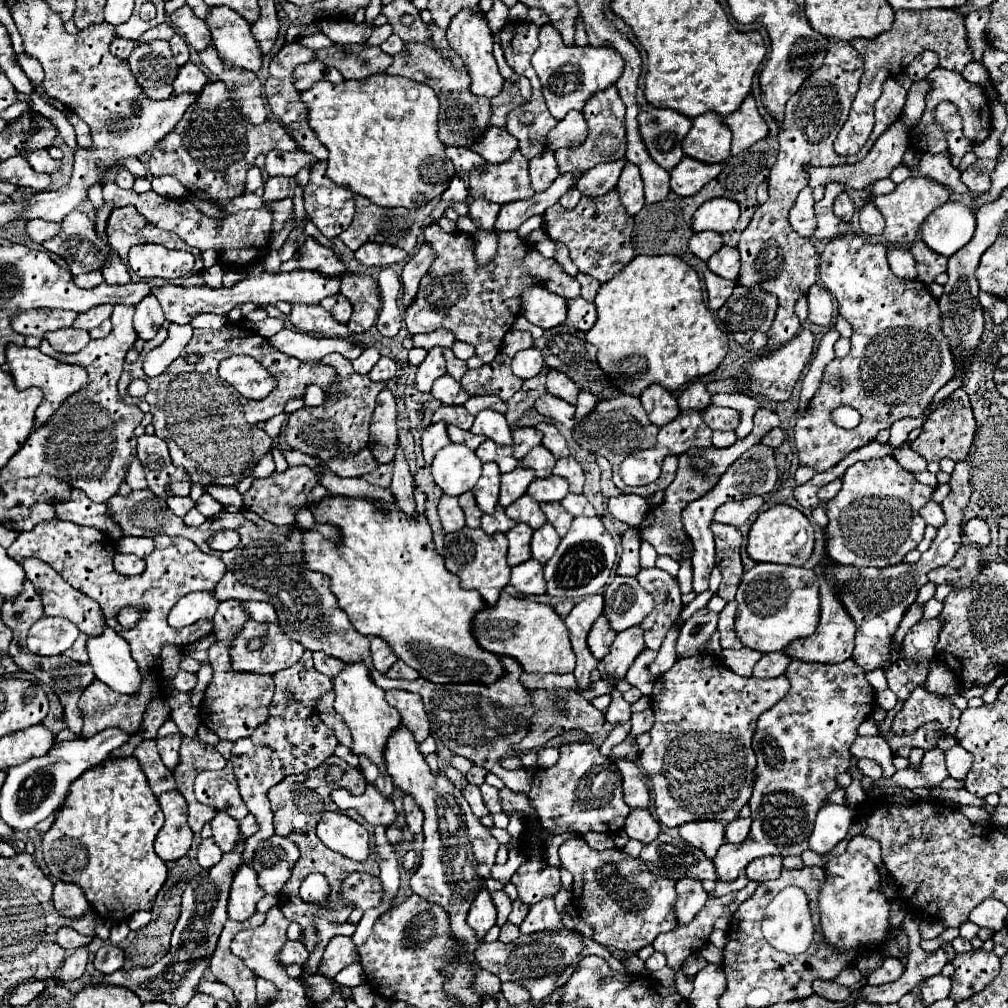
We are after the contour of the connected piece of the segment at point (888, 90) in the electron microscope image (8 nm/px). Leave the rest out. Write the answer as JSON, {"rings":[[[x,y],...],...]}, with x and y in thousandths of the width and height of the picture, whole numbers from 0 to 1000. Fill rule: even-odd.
{"rings":[[[822,42],[818,62],[813,69],[809,69],[795,87],[783,97],[779,107],[779,119],[773,125],[773,153],[771,161],[765,167],[763,175],[763,198],[753,204],[743,224],[737,228],[733,238],[733,252],[735,252],[735,270],[733,280],[737,284],[755,284],[757,288],[765,290],[773,298],[773,308],[763,325],[763,341],[761,347],[773,345],[775,341],[783,339],[793,325],[795,319],[789,313],[789,300],[803,290],[803,286],[811,278],[811,250],[803,236],[795,236],[783,222],[783,208],[791,196],[791,192],[801,185],[803,171],[801,167],[811,165],[830,165],[830,163],[848,163],[858,157],[858,153],[866,147],[870,137],[894,117],[894,109],[898,105],[900,89],[890,83],[888,77],[876,81],[876,109],[874,115],[868,119],[868,127],[860,143],[848,155],[832,155],[826,149],[826,141],[830,131],[840,119],[842,105],[848,97],[852,77],[856,73],[856,60],[854,54],[842,42]]]}

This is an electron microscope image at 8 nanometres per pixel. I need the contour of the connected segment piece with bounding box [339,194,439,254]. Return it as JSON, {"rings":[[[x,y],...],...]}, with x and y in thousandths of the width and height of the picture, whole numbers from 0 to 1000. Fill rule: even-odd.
{"rings":[[[352,192],[352,214],[350,214],[350,220],[348,224],[336,234],[336,238],[348,246],[350,250],[358,246],[358,242],[364,242],[364,240],[376,240],[376,242],[388,242],[388,244],[394,244],[398,248],[402,248],[404,252],[410,252],[412,250],[412,244],[414,244],[414,238],[420,230],[420,222],[422,222],[422,216],[428,212],[428,208],[436,202],[436,196],[428,198],[426,202],[418,204],[418,206],[412,206],[412,208],[404,208],[404,206],[378,206],[378,204],[372,204],[368,202],[364,196],[360,194],[354,194]]]}

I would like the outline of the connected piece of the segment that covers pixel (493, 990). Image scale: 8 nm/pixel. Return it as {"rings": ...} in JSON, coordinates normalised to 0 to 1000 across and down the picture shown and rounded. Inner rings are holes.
{"rings":[[[473,962],[473,972],[471,972],[471,978],[469,978],[477,988],[479,992],[487,986],[487,988],[493,988],[495,982],[497,982],[497,974],[493,968],[485,966],[483,962]]]}

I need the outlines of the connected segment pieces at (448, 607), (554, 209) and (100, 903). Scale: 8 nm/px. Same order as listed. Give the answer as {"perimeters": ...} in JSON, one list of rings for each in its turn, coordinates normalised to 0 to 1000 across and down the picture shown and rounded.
{"perimeters":[[[[411,483],[414,514],[402,514],[398,506],[380,506],[362,494],[324,492],[314,500],[309,500],[309,508],[314,520],[330,520],[336,524],[338,538],[328,538],[313,526],[301,528],[301,554],[307,565],[316,567],[328,575],[328,585],[334,591],[336,603],[346,611],[350,623],[360,631],[378,631],[384,641],[404,661],[412,663],[420,673],[436,679],[445,677],[475,677],[489,679],[499,671],[497,659],[491,649],[473,641],[467,629],[469,611],[481,603],[481,597],[473,585],[457,583],[451,569],[441,563],[439,552],[432,546],[428,524],[422,514],[422,490]]],[[[606,188],[596,196],[578,194],[568,208],[561,208],[557,202],[549,202],[541,210],[541,218],[545,236],[559,240],[566,248],[566,256],[572,266],[592,276],[594,280],[606,278],[630,254],[626,244],[628,216],[618,208],[612,188]]],[[[118,752],[104,754],[96,762],[86,764],[72,776],[63,802],[57,808],[55,817],[43,827],[43,849],[45,857],[57,873],[80,879],[84,891],[96,909],[108,917],[126,913],[136,903],[150,903],[150,895],[166,873],[166,859],[156,851],[152,843],[152,833],[162,819],[162,806],[152,790],[144,768],[136,754]]]]}

